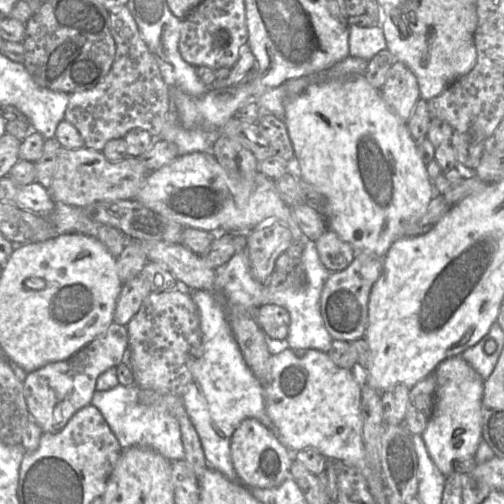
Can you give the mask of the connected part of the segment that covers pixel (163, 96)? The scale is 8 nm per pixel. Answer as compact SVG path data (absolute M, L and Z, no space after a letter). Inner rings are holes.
M124 5L110 11L110 31L116 44L116 54L109 73L90 90L70 94L64 119L80 133L84 147L101 151L111 139L124 138L134 128L146 130L159 137L165 124L171 101L171 89L164 82L155 56L143 40L129 8Z

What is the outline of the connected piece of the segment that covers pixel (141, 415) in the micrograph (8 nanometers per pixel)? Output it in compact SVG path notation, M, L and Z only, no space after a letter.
M118 384L107 391L95 391L91 405L95 406L106 420L122 449L140 446L153 449L170 461L184 459L184 446L178 420L165 411L139 402L140 387L136 384Z

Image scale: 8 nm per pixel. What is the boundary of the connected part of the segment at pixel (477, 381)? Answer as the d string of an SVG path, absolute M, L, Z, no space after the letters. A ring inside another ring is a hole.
M450 357L434 371L436 391L432 416L422 433L430 458L445 476L455 471L455 465L475 456L482 440L482 397L484 380L461 357Z

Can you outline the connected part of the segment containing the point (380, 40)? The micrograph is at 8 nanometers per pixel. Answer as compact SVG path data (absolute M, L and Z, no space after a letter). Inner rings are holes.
M380 24L360 27L351 25L349 30L349 56L370 61L386 48L384 32Z

